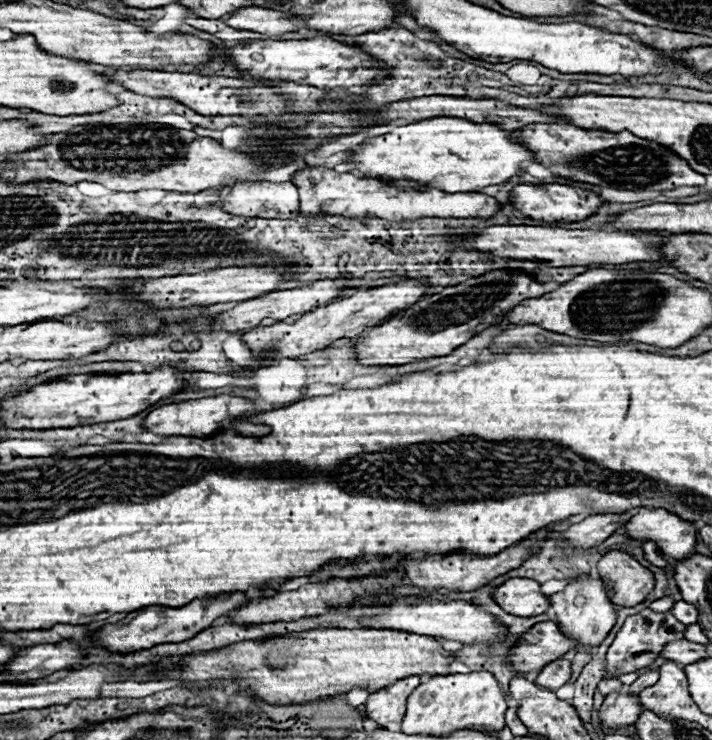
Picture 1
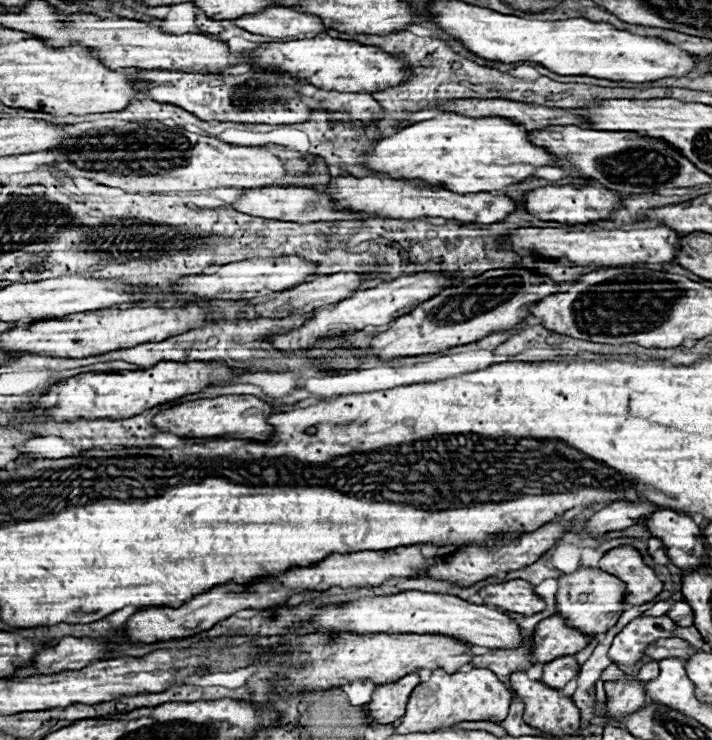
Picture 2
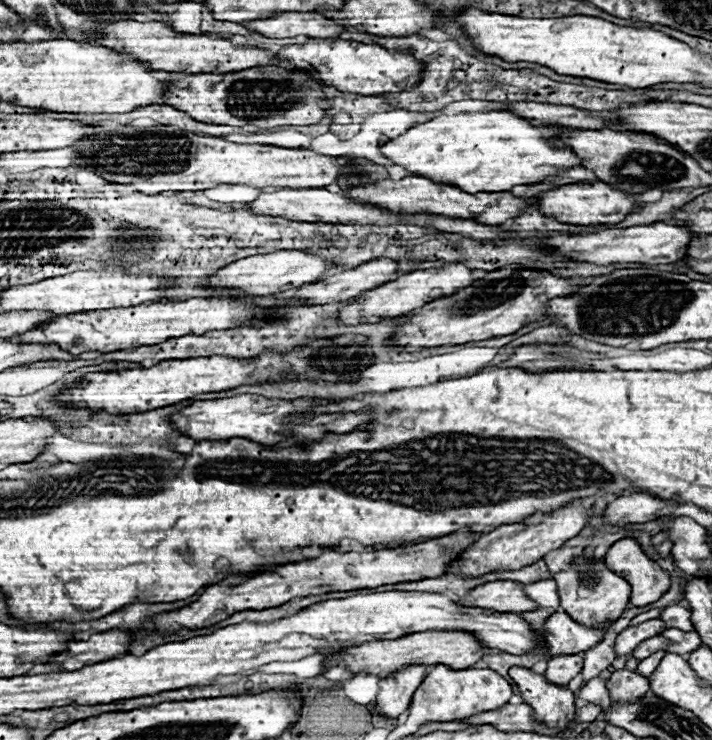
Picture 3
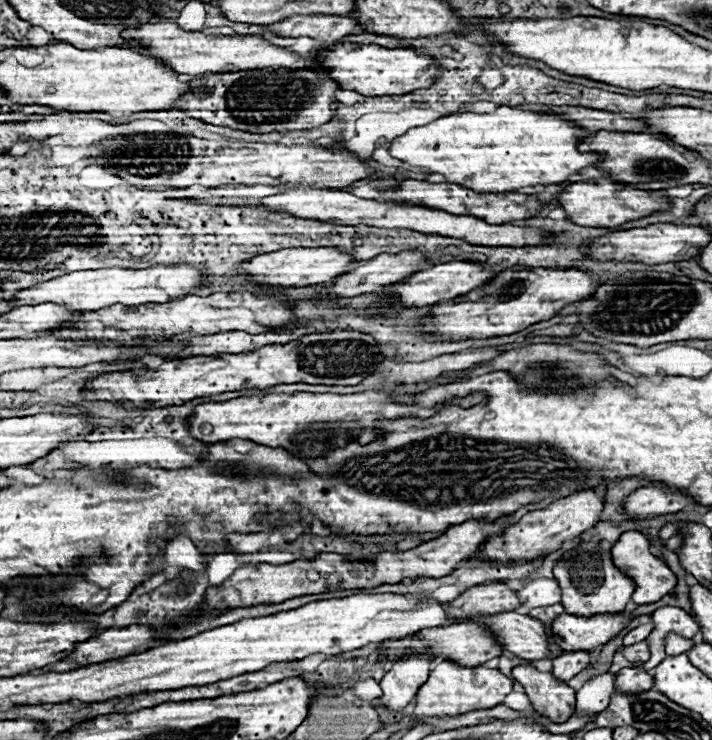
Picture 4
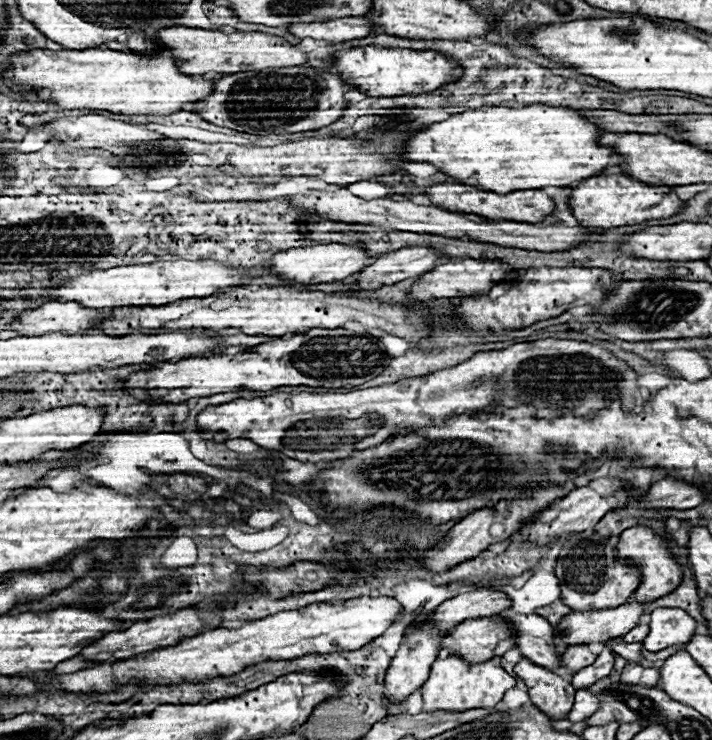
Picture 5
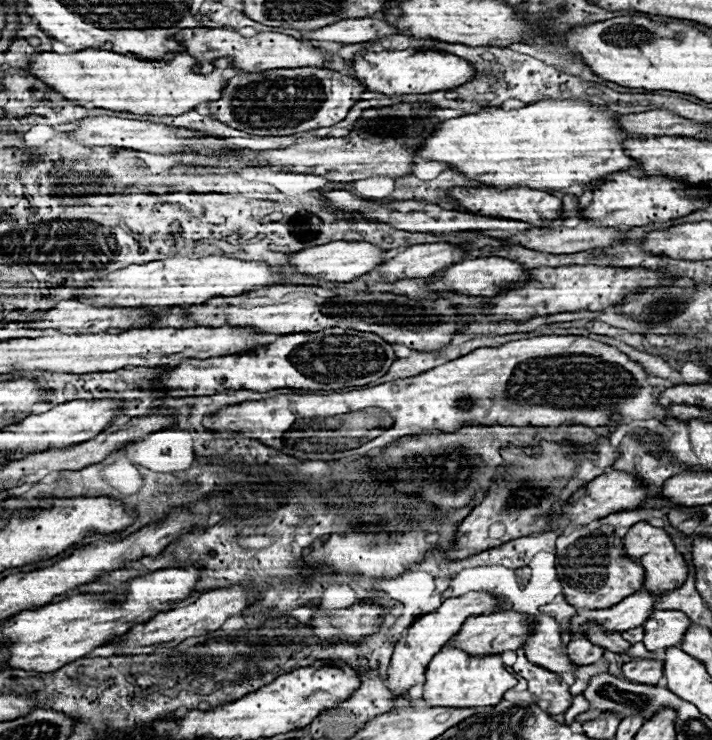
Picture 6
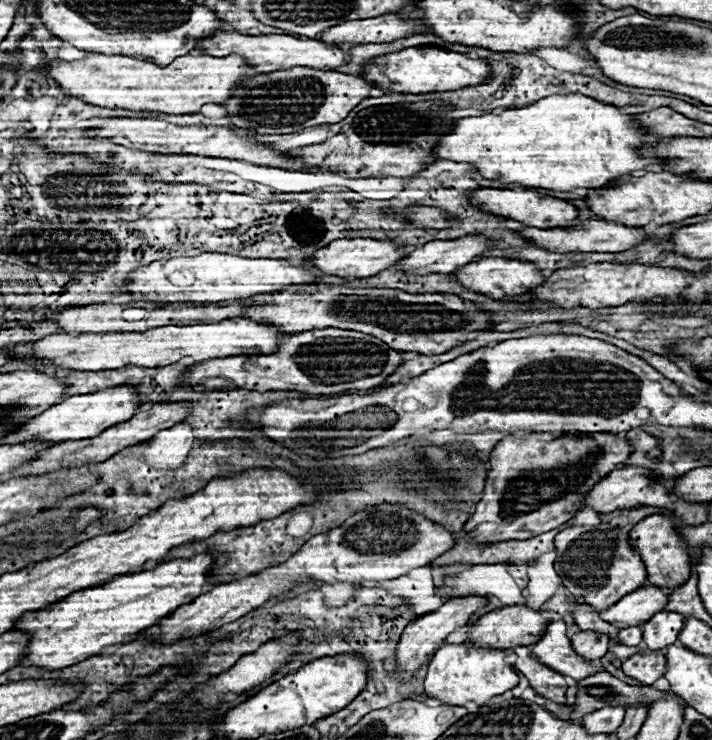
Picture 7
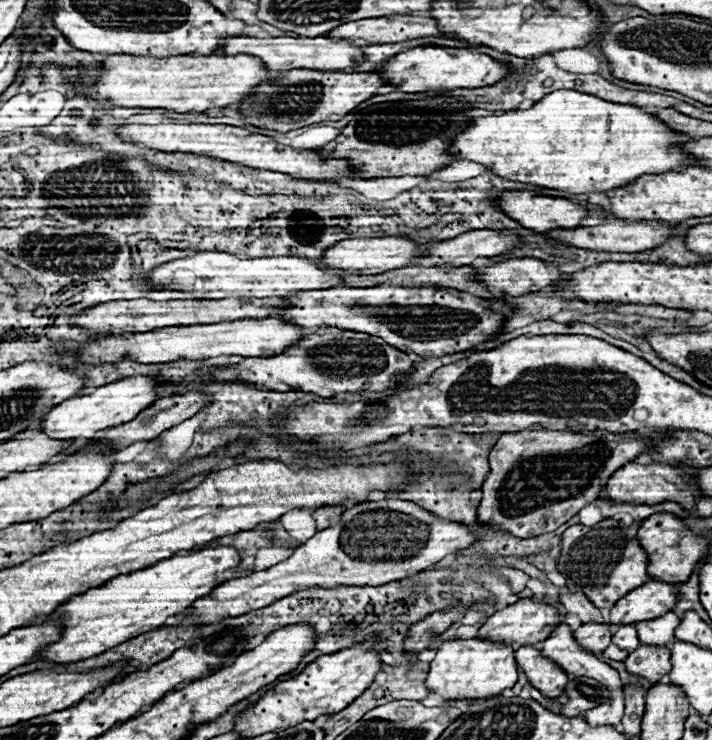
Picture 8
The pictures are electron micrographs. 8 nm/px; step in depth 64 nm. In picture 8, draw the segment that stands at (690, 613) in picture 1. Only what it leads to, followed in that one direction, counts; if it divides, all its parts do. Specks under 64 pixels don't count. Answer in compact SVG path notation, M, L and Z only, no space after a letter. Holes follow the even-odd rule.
M668 612L660 618L652 618L652 620L642 620L636 622L636 632L638 632L638 640L642 644L656 644L656 646L664 646L668 642L674 640L674 628L680 624L680 618L674 612Z

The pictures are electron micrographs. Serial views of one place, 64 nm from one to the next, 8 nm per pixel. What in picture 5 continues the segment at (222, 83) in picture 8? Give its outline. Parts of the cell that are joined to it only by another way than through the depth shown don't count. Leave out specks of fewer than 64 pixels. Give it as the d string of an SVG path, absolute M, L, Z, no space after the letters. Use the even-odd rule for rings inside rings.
M86 48L86 50L30 50L18 52L12 56L12 68L6 70L4 78L12 78L18 84L30 86L36 92L42 88L50 90L50 102L60 104L62 108L90 108L90 110L108 110L114 114L176 114L184 110L184 104L200 102L214 92L214 82L210 78L190 78L178 70L178 62L166 56L150 56L136 52L118 52L108 48Z

